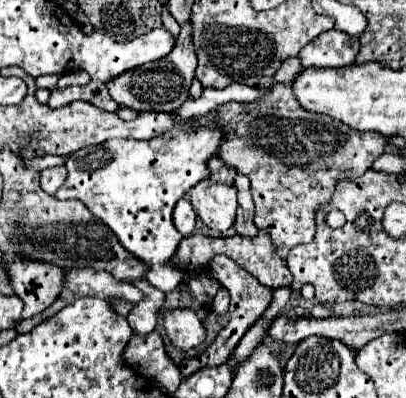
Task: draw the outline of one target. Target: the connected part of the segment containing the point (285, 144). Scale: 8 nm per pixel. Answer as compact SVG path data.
M282 83L266 87L264 97L258 101L228 101L212 109L206 117L192 117L182 125L192 129L218 125L224 129L218 157L250 179L256 205L254 223L258 229L270 233L278 249L292 249L294 245L312 241L316 211L330 201L336 183L360 177L388 147L388 137L380 133L354 131L328 115L306 111L292 97L288 85Z

